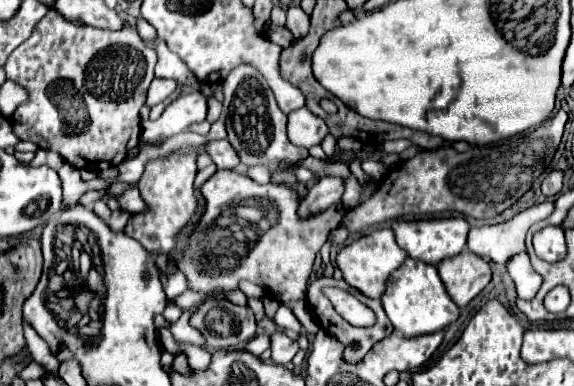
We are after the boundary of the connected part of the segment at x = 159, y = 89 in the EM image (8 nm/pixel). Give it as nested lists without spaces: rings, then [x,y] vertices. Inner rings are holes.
[[[160,78],[152,80],[150,90],[148,90],[148,100],[146,100],[146,104],[148,104],[150,108],[156,106],[156,102],[158,102],[158,100],[164,100],[168,94],[172,94],[172,90],[174,90],[176,86],[178,86],[176,80],[160,80]]]

